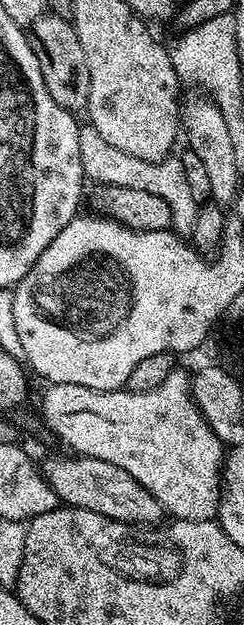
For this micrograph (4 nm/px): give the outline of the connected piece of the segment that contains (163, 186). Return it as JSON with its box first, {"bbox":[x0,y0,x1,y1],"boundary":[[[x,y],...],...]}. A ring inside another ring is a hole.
{"bbox":[80,123,200,235],"boundary":[[[86,123],[80,128],[80,163],[83,178],[87,182],[94,181],[95,186],[132,187],[140,191],[148,191],[152,195],[160,195],[160,199],[164,199],[164,203],[168,203],[168,211],[172,211],[173,232],[188,235],[192,231],[192,227],[196,227],[196,215],[200,203],[188,187],[184,167],[177,156],[171,155],[162,161],[136,159],[136,155],[128,155],[124,151],[120,151],[120,147],[112,147],[112,143],[107,143],[101,137],[100,131],[96,131],[93,125]]]}

